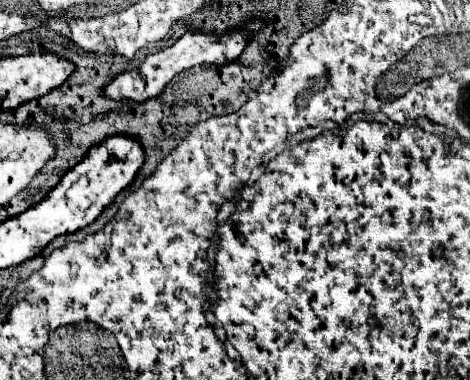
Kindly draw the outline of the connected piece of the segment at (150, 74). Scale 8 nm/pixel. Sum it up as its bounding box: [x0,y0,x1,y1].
[102,20,262,102]

